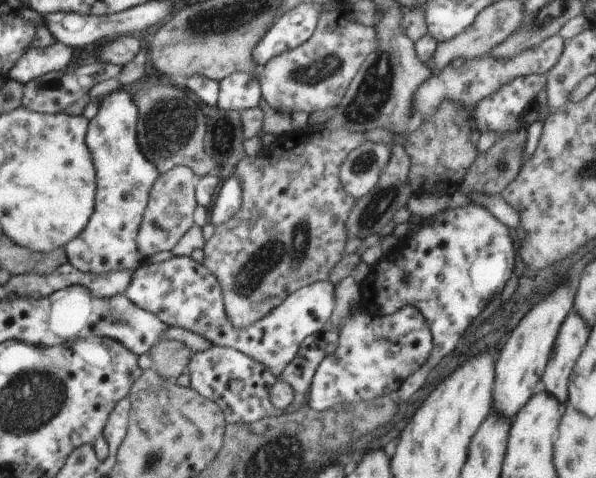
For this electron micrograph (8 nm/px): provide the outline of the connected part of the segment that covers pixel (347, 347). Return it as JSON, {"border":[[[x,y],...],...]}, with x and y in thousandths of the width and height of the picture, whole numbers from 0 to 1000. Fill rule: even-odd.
{"border":[[[695,640],[649,661],[591,657],[570,684],[569,720],[529,776],[517,847],[544,862],[567,845],[601,845],[633,831],[663,828],[676,797],[711,759],[721,757],[728,701],[711,657]]]}

